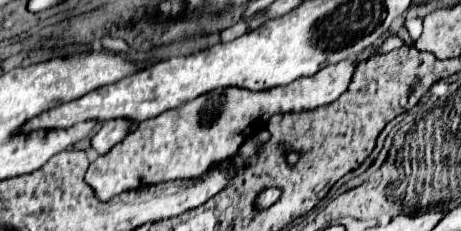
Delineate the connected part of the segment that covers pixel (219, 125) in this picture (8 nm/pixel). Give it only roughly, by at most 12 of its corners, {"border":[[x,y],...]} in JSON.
{"border":[[355,60],[259,92],[229,86],[149,122],[89,166],[101,200],[201,176],[273,114],[347,90]]}

